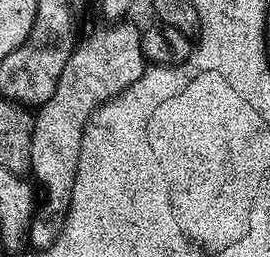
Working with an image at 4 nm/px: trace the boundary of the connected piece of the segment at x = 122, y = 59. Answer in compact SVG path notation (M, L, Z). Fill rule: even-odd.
M107 25L87 43L76 46L61 72L61 81L57 81L57 89L53 89L53 97L49 97L35 115L31 171L47 186L47 199L55 211L62 212L71 201L81 137L91 115L116 95L126 93L133 81L144 73L140 28L119 26L123 25Z

